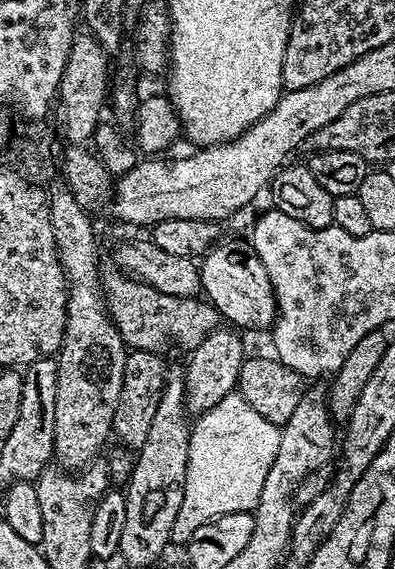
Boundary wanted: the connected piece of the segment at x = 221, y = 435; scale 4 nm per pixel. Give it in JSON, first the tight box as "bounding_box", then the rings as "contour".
{"bounding_box":[171,394,281,546],"contour":[[[238,394],[223,396],[205,412],[199,413],[188,434],[188,465],[184,497],[182,506],[174,518],[171,539],[175,543],[177,540],[180,546],[184,546],[192,539],[194,530],[206,526],[206,522],[210,522],[213,518],[235,512],[252,512],[260,500],[266,476],[274,466],[280,435],[281,429],[277,425],[272,424],[262,414],[258,414],[258,410],[250,407]]]}

